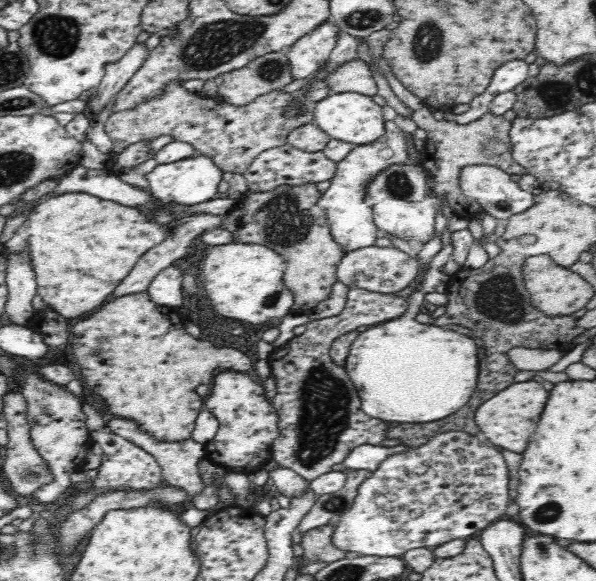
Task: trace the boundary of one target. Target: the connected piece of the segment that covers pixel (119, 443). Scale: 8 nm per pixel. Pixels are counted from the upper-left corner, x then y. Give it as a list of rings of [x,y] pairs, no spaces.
[[[96,431],[89,434],[92,442],[98,443],[103,449],[103,463],[100,465],[99,472],[94,479],[93,486],[106,487],[137,487],[150,489],[160,481],[163,481],[161,467],[157,460],[134,442],[120,437],[111,432]]]

